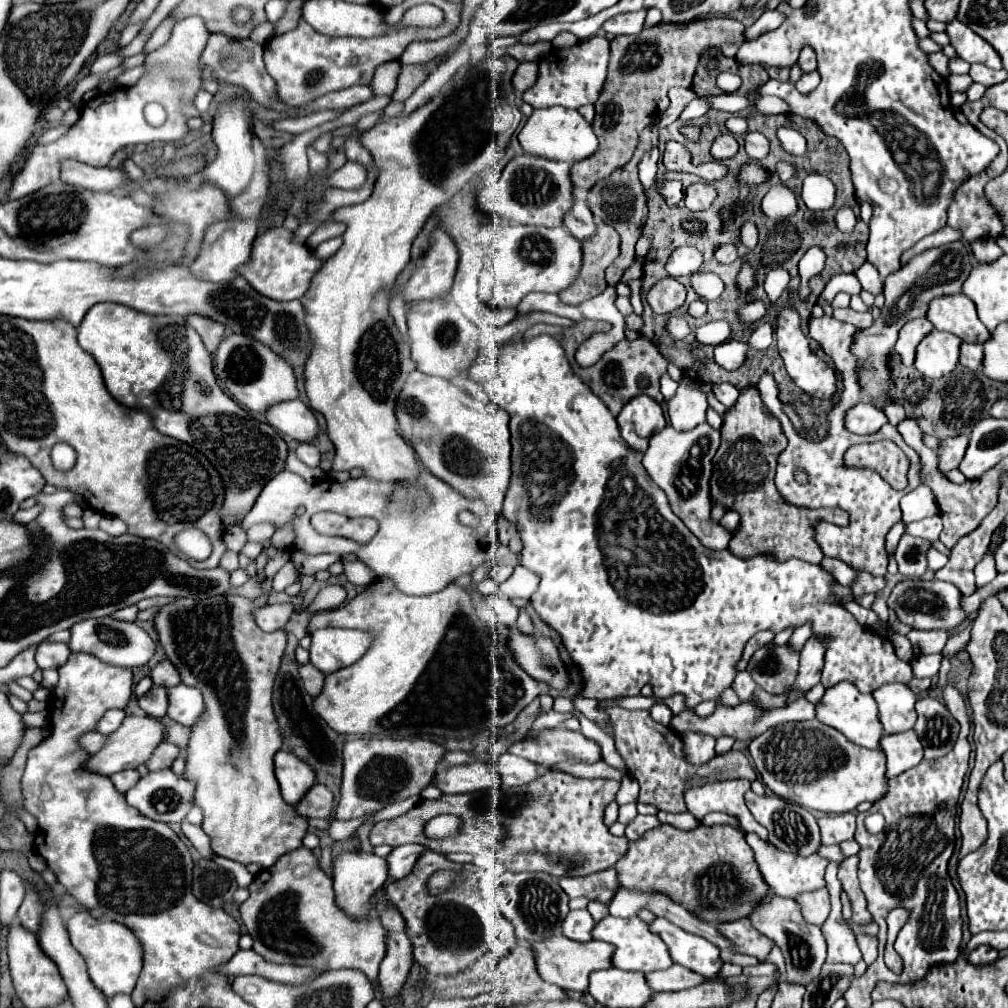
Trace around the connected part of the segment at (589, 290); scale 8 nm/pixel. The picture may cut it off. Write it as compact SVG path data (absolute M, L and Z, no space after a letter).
M598 225L598 233L584 241L584 261L580 275L568 289L558 296L563 303L580 304L594 295L600 295L606 289L604 269L620 255L620 237L606 225Z

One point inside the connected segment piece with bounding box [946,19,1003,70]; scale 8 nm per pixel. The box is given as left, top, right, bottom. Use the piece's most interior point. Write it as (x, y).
(971, 47)

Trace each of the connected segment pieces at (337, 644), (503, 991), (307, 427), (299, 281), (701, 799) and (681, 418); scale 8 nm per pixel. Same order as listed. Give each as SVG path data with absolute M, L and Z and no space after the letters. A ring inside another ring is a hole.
M324 627L312 633L310 663L322 673L338 671L358 661L370 647L372 637L366 631Z
M522 941L492 971L492 989L488 989L488 993L494 993L496 1001L504 1007L512 1007L512 1005L528 1003L528 1001L558 1001L558 999L568 997L564 989L542 981L542 977L536 971L536 965L534 965L534 949ZM524 953L528 953L528 955L524 955ZM522 963L528 963L528 965L522 965Z
M300 399L270 405L264 411L264 417L278 433L288 435L300 443L308 443L318 435L316 417Z
M270 227L254 241L252 261L240 269L240 275L264 297L272 301L300 299L310 285L312 275L322 267L324 261L316 259L304 243L294 243L292 233L284 227Z
M748 779L706 783L706 785L688 789L684 795L684 803L686 803L686 809L698 819L702 819L710 811L722 811L738 817L745 833L758 833L760 839L768 839L766 829L754 821L752 813L744 803L744 793L748 789L750 789Z
M682 383L676 395L668 401L668 415L676 431L690 431L696 425L704 423L706 409L708 409L706 395L700 391L694 391L686 383Z

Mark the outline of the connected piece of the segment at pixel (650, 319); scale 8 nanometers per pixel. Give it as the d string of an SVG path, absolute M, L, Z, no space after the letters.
M644 301L644 315L642 315L642 319L644 319L644 327L640 329L640 335L653 341L653 331L662 331L664 317L654 315L654 311L650 309L650 305Z

